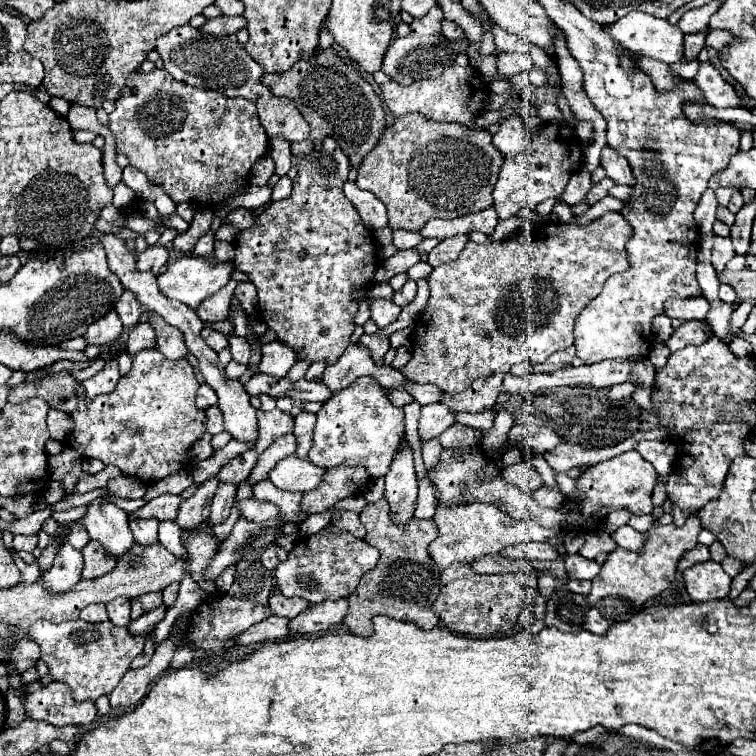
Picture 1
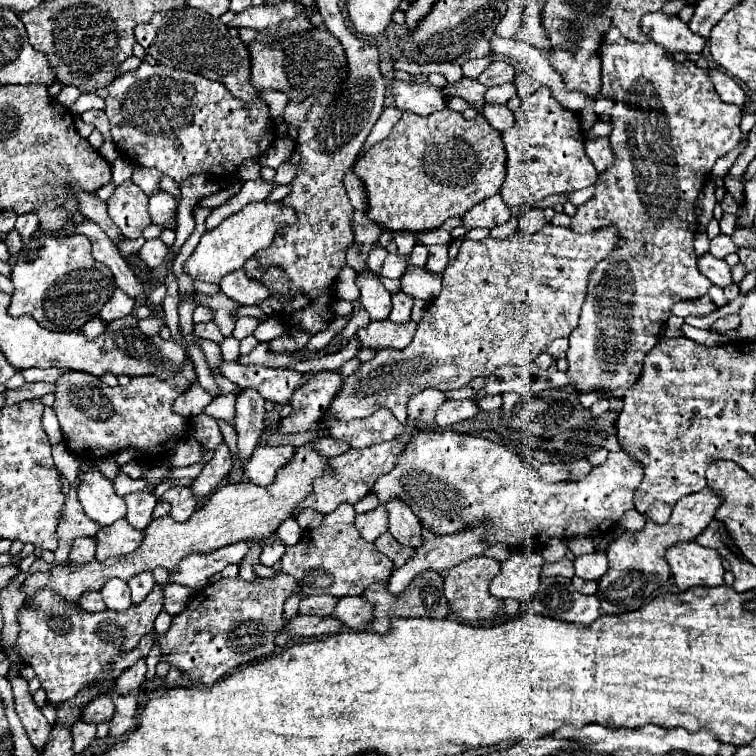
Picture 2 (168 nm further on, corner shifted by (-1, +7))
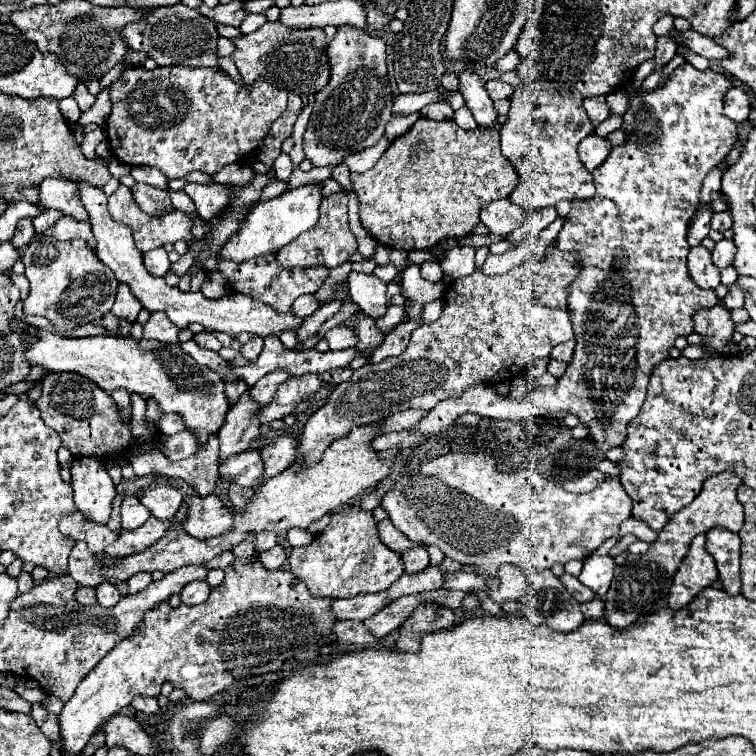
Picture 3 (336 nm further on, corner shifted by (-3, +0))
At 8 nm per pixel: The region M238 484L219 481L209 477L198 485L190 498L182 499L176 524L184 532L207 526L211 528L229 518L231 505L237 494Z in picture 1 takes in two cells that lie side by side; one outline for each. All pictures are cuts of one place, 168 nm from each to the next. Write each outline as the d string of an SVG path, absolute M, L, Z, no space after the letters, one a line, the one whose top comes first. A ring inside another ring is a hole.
M217 476L209 477L198 485L190 498L182 499L176 519L176 524L181 530L189 532L207 526L210 507L218 484Z
M219 481L210 507L207 528L210 529L213 526L217 526L217 524L221 524L229 518L231 505L233 505L233 501L235 500L237 489L238 484Z

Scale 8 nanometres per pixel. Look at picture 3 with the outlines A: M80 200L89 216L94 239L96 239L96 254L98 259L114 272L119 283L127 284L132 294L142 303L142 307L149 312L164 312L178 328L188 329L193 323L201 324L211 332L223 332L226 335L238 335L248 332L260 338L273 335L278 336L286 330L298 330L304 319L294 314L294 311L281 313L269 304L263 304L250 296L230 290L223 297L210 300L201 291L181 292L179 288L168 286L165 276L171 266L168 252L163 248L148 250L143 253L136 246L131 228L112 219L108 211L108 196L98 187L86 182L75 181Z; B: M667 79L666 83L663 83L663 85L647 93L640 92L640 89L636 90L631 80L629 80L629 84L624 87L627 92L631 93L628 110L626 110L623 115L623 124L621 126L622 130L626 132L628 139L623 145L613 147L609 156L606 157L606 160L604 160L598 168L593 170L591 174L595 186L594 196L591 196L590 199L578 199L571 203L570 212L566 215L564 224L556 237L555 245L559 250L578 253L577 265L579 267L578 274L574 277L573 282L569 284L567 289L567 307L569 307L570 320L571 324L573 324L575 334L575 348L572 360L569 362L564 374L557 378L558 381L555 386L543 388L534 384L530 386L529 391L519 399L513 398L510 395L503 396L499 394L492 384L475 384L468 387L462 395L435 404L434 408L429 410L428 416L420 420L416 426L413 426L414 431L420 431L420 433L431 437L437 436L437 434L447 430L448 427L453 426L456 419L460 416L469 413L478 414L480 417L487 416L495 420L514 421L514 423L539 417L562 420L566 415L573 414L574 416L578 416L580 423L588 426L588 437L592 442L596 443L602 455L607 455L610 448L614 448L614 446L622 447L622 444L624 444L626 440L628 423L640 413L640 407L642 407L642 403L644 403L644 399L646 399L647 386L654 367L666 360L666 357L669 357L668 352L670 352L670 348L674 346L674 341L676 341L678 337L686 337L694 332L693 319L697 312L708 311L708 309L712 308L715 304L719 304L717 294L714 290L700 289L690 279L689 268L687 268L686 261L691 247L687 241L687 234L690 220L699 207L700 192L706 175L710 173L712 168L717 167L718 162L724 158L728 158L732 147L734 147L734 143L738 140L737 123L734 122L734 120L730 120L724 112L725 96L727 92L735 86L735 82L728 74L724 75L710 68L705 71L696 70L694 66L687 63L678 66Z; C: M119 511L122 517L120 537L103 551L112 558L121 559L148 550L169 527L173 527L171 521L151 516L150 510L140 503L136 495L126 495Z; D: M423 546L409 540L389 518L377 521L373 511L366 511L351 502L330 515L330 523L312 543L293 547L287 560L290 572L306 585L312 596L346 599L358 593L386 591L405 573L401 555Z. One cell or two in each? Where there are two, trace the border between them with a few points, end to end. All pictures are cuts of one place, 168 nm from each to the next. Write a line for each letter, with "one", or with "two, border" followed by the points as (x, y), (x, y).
A: two, border (143, 253), (142, 262), (144, 267), (153, 275), (164, 277)
B: one
C: two, border (150, 516), (136, 529), (121, 530)
D: two, border (377, 521), (376, 527), (381, 541), (400, 555)

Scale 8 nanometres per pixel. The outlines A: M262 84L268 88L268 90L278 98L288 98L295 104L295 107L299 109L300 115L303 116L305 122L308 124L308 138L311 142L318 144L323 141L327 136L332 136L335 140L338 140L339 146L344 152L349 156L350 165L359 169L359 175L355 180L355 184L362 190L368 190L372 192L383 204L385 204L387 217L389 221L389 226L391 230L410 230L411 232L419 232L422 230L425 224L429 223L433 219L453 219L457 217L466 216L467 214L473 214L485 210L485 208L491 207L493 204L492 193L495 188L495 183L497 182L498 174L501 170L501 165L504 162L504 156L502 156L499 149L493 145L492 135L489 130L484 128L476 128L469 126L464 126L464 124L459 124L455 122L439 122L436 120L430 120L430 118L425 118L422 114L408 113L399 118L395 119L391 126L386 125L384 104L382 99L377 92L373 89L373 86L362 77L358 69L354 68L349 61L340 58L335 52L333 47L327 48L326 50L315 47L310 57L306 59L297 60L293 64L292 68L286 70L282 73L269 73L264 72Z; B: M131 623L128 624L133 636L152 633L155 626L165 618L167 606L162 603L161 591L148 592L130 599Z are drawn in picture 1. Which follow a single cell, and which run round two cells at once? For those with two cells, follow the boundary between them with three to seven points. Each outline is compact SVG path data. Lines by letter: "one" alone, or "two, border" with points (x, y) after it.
A: two, border (386, 125), (378, 141), (362, 158), (357, 167)
B: two, border (161, 603), (146, 611), (131, 621)

